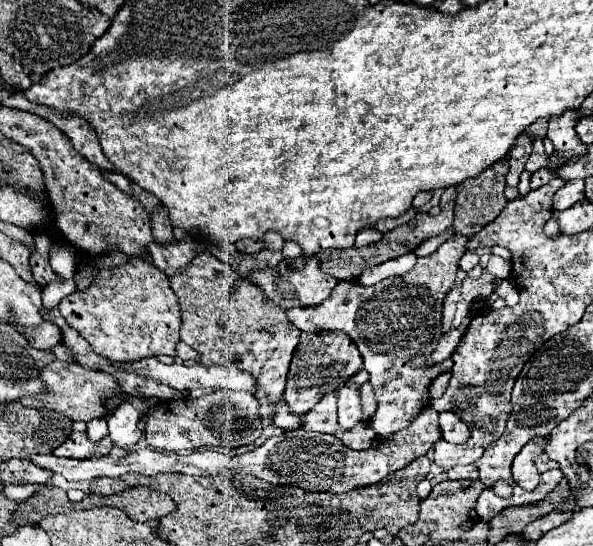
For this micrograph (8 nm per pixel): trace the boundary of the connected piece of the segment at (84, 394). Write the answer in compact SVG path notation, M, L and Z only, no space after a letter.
M53 361L47 367L39 369L39 379L47 387L37 397L23 397L19 399L25 407L37 407L37 409L53 409L57 413L67 415L73 421L91 421L95 417L107 417L115 407L119 407L125 399L125 393L117 387L117 381L113 375L93 369L83 369L79 363L59 363Z

